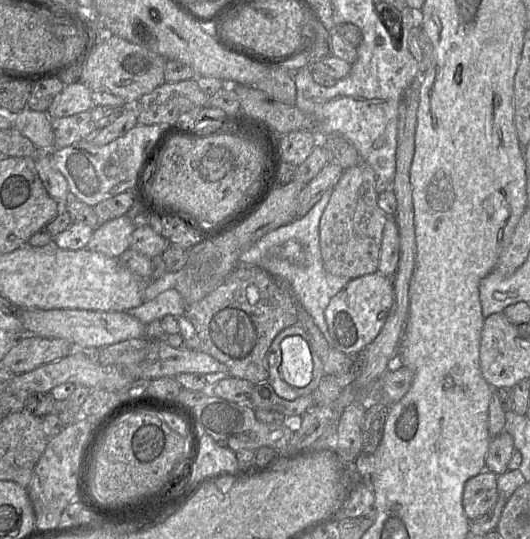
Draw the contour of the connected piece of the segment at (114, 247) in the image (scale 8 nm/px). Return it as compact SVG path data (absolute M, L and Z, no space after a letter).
M127 215L109 220L94 229L86 248L119 258L130 247L134 230L135 226Z

